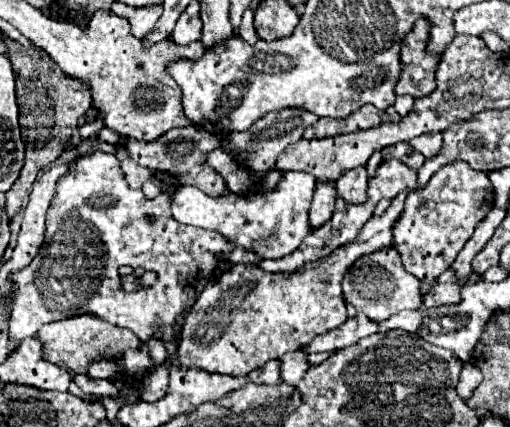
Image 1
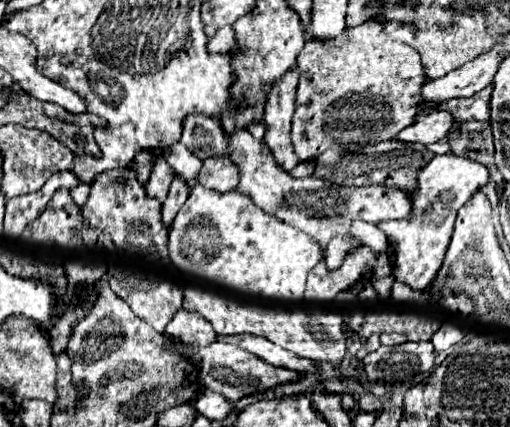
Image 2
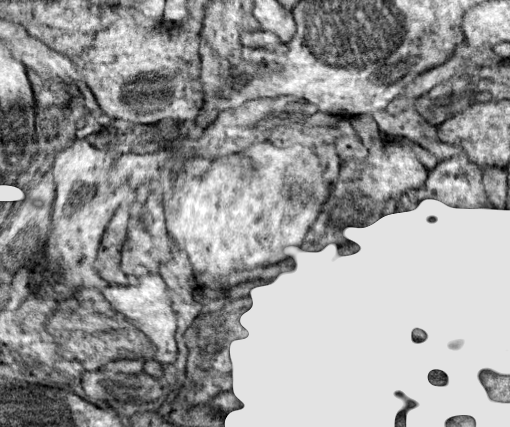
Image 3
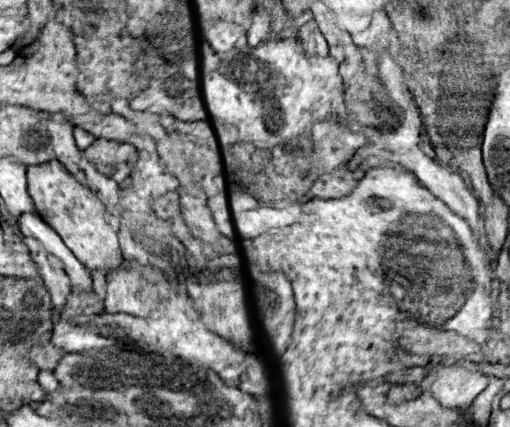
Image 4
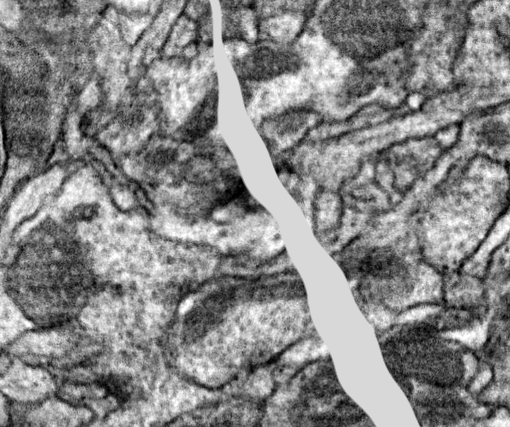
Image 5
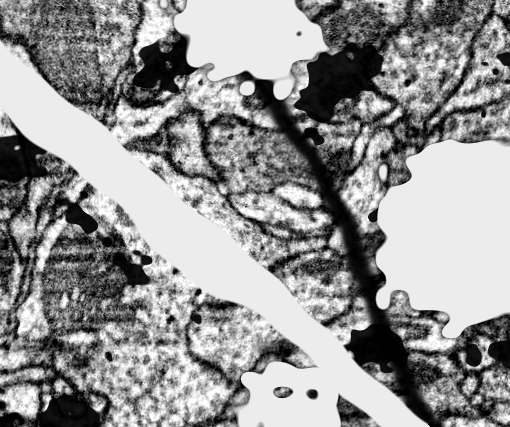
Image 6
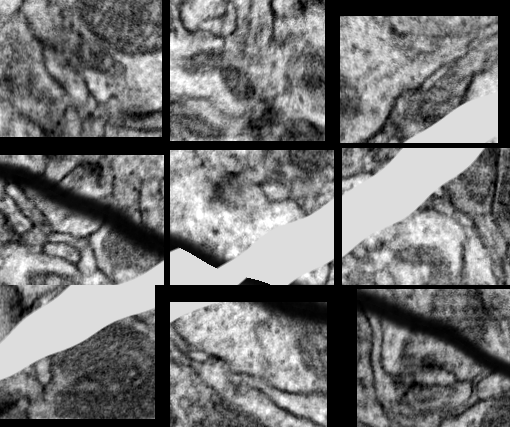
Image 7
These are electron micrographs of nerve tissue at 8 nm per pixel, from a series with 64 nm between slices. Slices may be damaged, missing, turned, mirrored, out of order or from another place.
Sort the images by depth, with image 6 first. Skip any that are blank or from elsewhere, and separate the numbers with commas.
6, 4, 5, 1, 7, 3, 2

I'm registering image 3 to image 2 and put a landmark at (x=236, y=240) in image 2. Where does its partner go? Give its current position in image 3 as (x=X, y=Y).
(x=255, y=189)

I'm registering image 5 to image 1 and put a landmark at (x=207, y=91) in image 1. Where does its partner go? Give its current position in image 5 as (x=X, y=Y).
(x=195, y=96)

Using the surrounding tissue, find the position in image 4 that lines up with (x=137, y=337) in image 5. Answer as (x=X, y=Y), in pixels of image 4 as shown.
(x=328, y=325)

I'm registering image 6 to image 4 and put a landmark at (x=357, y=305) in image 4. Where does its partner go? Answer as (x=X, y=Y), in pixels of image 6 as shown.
(x=132, y=323)

